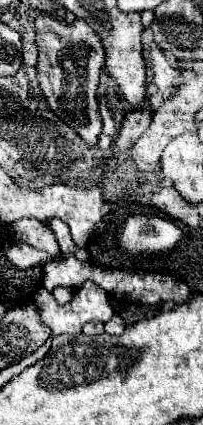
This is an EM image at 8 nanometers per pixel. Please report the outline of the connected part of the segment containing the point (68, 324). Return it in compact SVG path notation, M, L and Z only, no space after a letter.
M91 281L83 283L73 301L63 307L57 305L53 295L42 286L35 292L35 303L41 307L41 321L53 331L53 335L81 335L81 327L87 321L107 323L115 313L109 305L107 293Z

